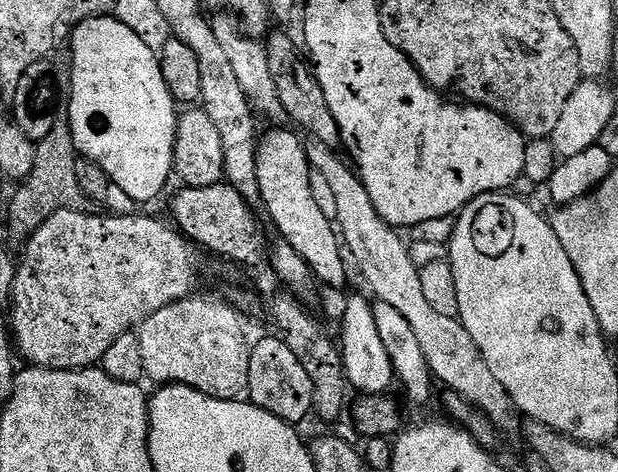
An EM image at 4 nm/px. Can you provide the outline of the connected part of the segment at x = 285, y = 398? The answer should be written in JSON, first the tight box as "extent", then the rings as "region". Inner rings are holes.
{"extent":[246,336,314,427],"region":[[[271,336],[264,337],[252,345],[246,397],[262,411],[270,411],[270,415],[296,427],[299,426],[299,421],[306,420],[312,413],[314,383],[310,383],[310,375],[306,367],[298,363],[294,351],[290,351],[290,347],[286,347],[286,343],[280,340],[279,336]]]}

